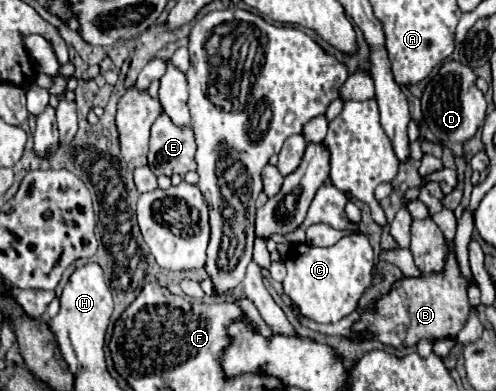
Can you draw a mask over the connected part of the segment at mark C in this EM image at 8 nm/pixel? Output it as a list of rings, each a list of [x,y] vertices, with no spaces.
[[[362,233],[344,235],[332,247],[292,245],[286,257],[286,269],[288,275],[282,281],[284,293],[294,301],[300,313],[316,323],[336,323],[358,307],[362,293],[372,285],[374,251]]]

